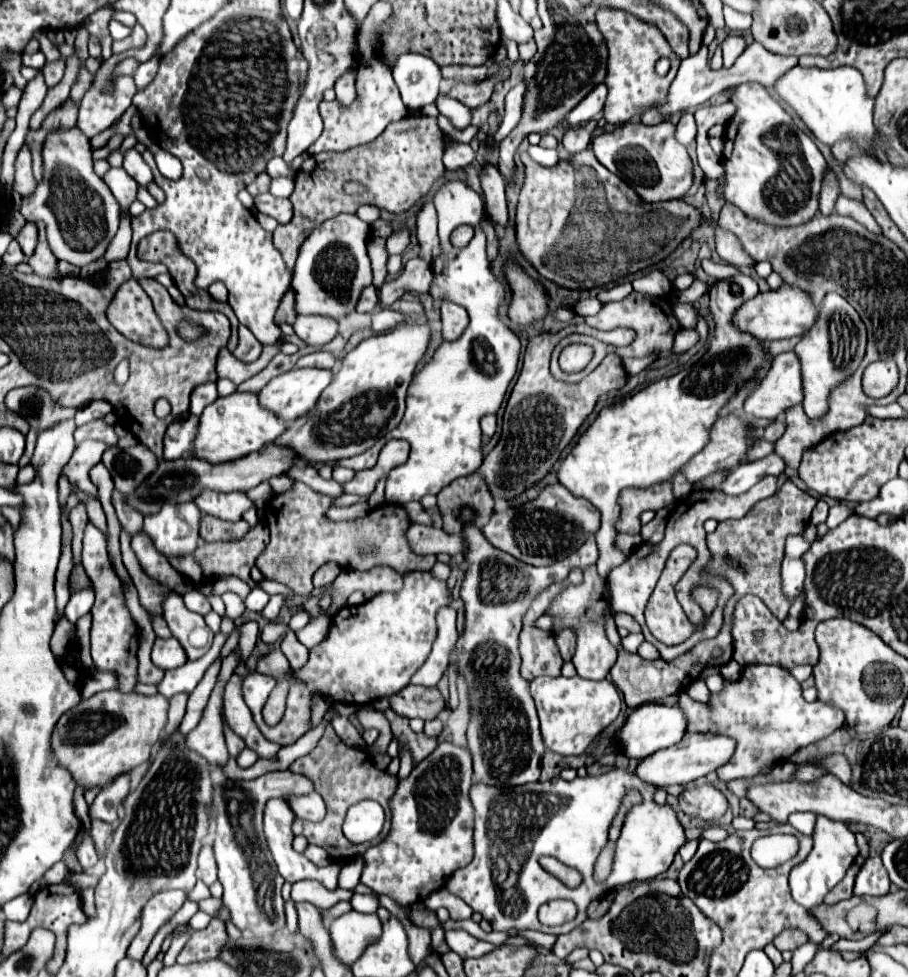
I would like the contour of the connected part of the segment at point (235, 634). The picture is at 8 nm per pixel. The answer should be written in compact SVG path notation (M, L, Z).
M235 627L234 631L230 635L230 637L225 642L221 652L220 652L220 658L223 660L225 657L227 657L238 645L240 636L240 627Z

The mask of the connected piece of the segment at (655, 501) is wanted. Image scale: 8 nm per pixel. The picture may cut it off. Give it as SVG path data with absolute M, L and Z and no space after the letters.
M660 483L650 489L624 489L618 495L620 517L616 521L616 531L638 533L640 531L640 513L658 511L668 507L674 501L672 483Z

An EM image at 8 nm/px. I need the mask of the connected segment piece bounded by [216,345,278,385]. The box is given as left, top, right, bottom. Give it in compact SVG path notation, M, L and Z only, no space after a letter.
M266 345L256 363L242 363L224 347L218 355L218 365L216 365L218 379L230 379L234 385L240 385L242 381L246 381L246 379L254 377L258 371L262 371L276 353L278 353L278 345Z

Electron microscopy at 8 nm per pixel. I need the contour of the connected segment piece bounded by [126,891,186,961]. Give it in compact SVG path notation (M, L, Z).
M162 891L160 895L154 895L152 899L148 899L148 903L144 905L144 911L140 915L142 927L136 933L136 937L132 939L126 957L140 961L144 957L152 937L156 935L156 931L182 907L184 901L186 901L184 891Z

